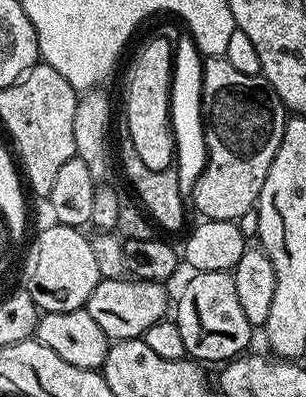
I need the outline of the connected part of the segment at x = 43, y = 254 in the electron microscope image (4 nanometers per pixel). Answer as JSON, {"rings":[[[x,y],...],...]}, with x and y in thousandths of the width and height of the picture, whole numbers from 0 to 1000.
{"rings":[[[163,562],[150,587],[98,617],[85,637],[85,660],[72,668],[78,736],[105,743],[137,788],[183,783],[248,783],[281,766],[281,748],[301,743],[324,705],[317,673],[304,657],[304,622],[275,592],[239,567]]]}

